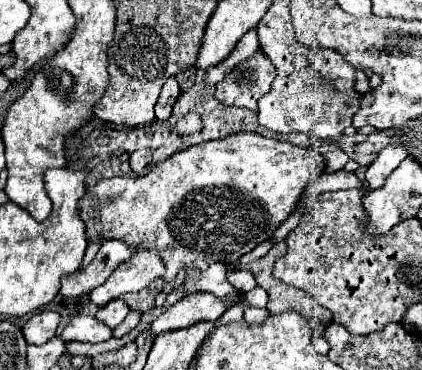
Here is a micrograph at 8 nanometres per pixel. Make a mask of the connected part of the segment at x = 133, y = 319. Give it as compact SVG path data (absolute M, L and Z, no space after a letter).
M132 309L130 313L128 313L128 317L114 329L114 337L122 337L122 335L126 335L126 333L130 333L136 325L140 323L140 311L136 311L136 309Z

